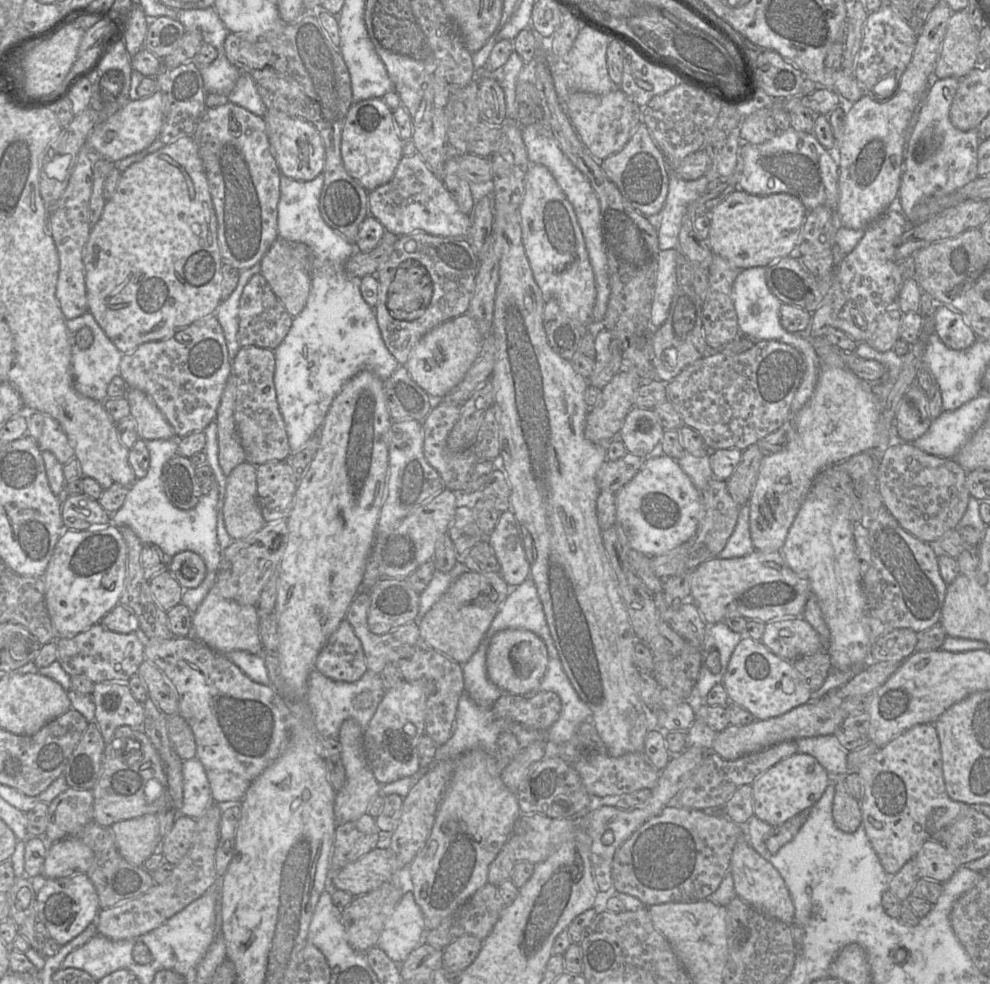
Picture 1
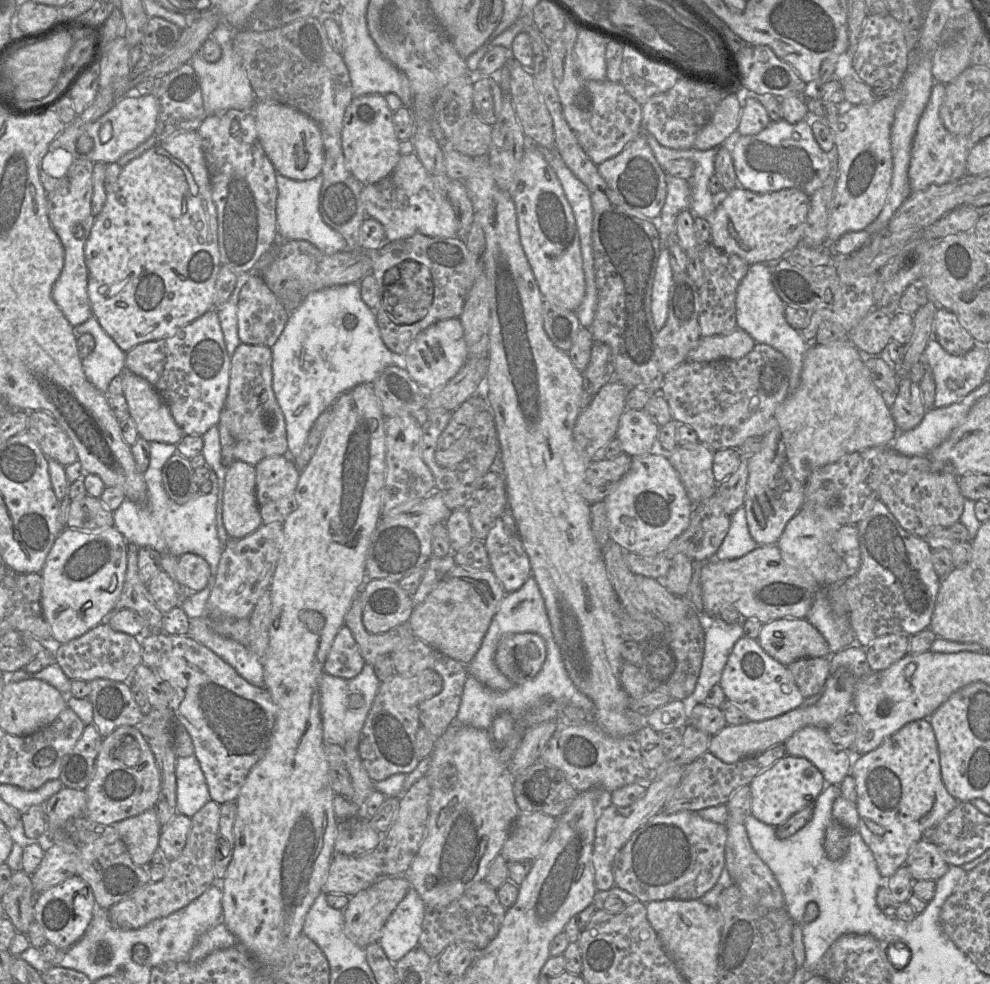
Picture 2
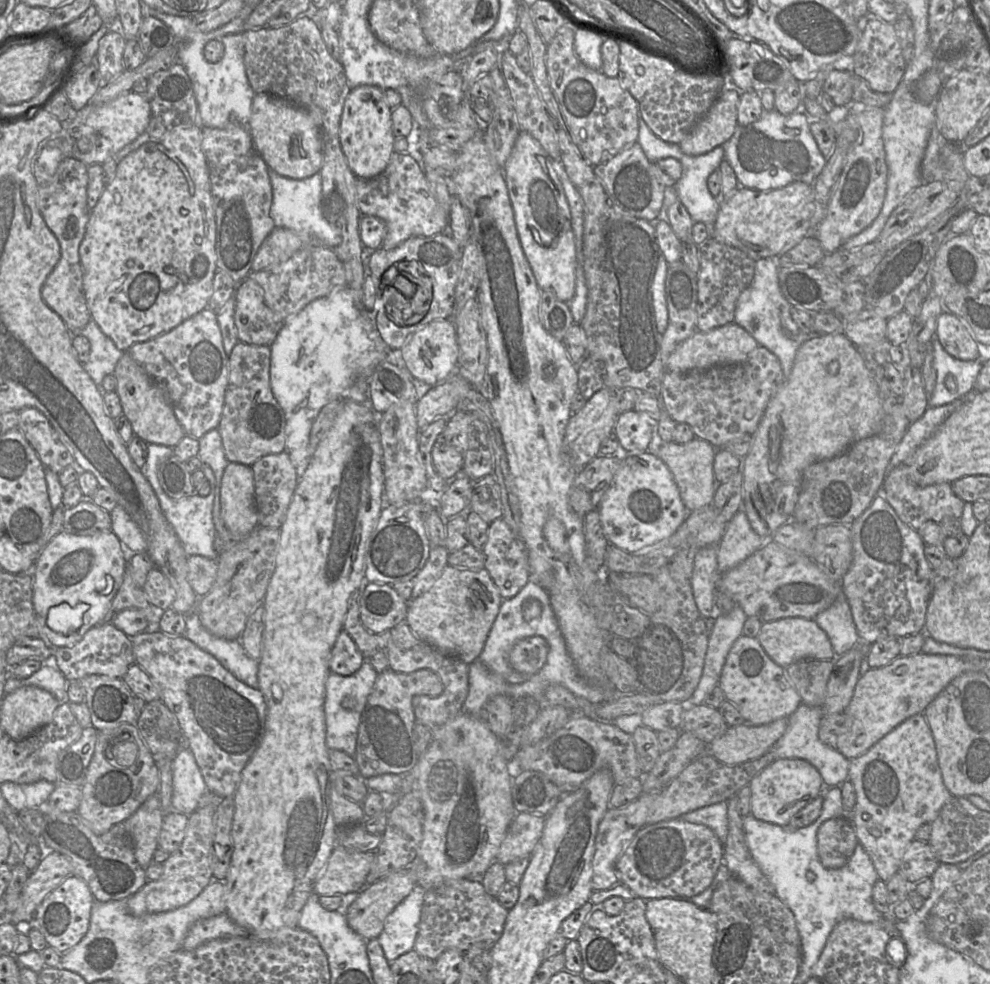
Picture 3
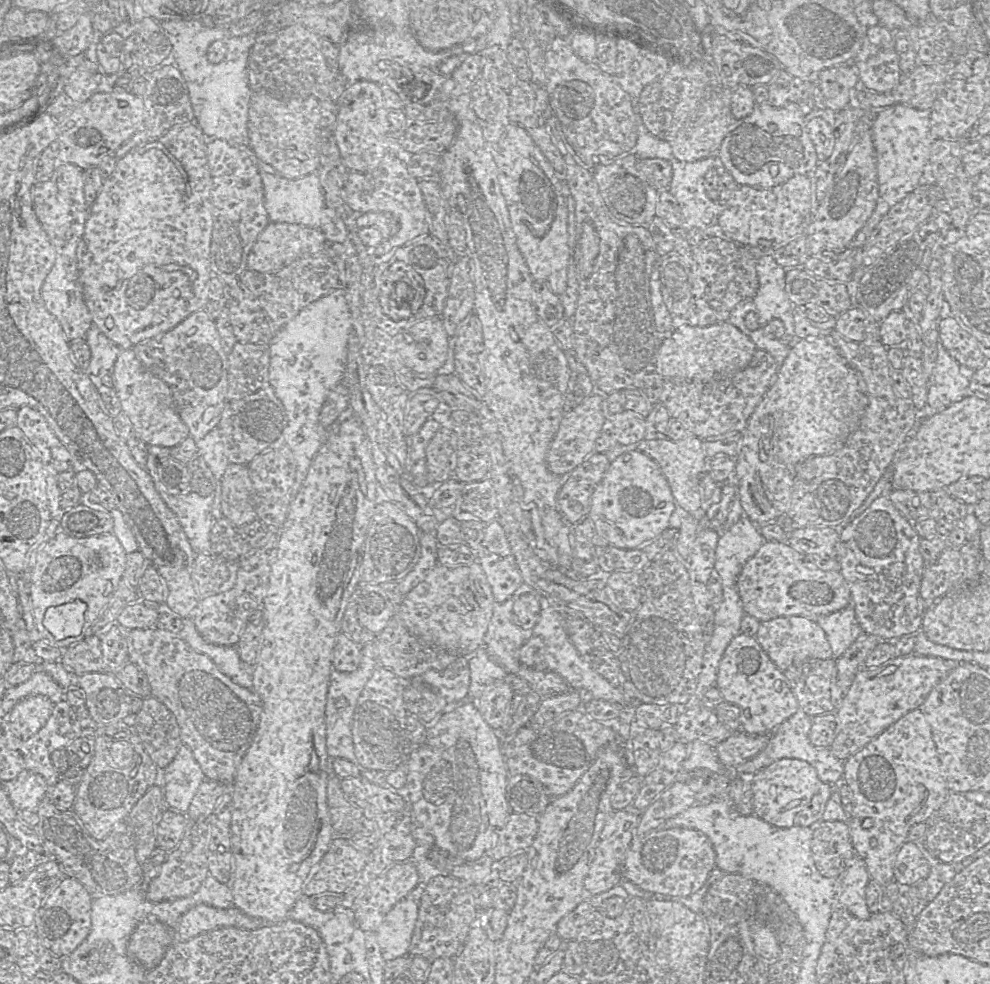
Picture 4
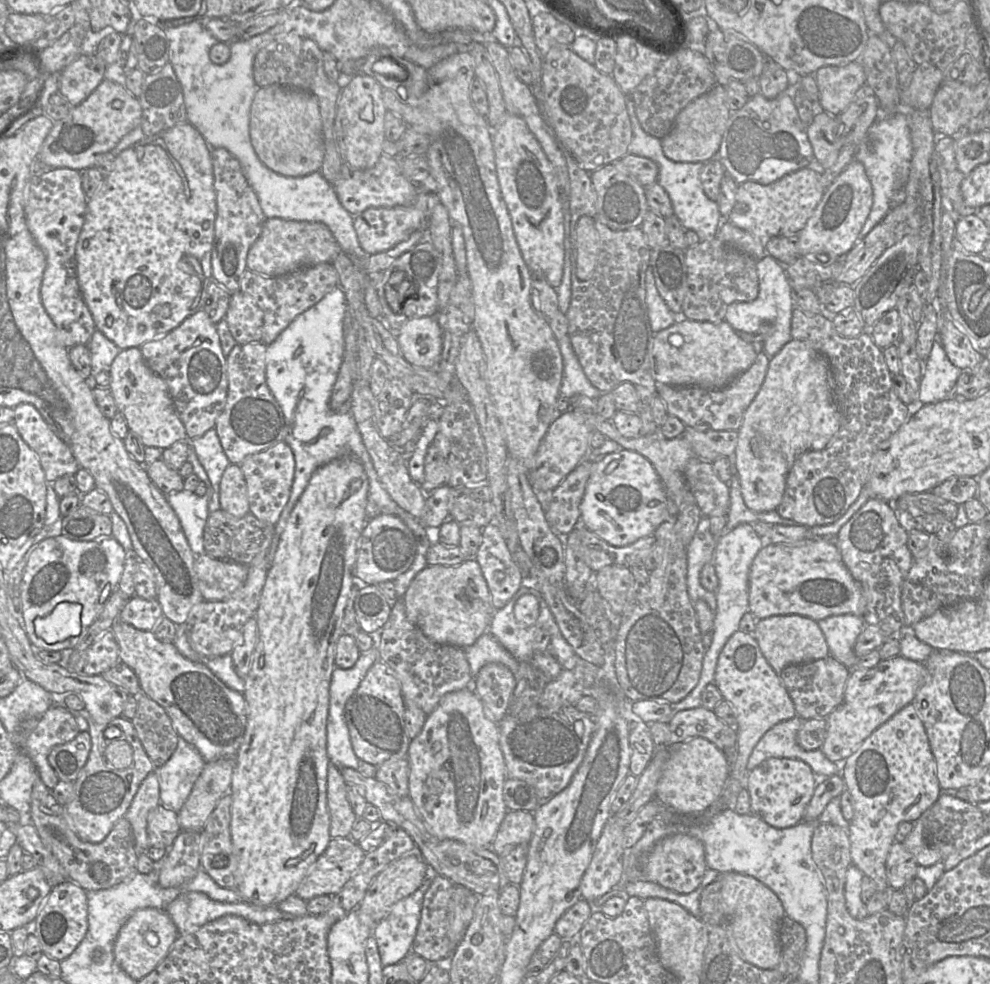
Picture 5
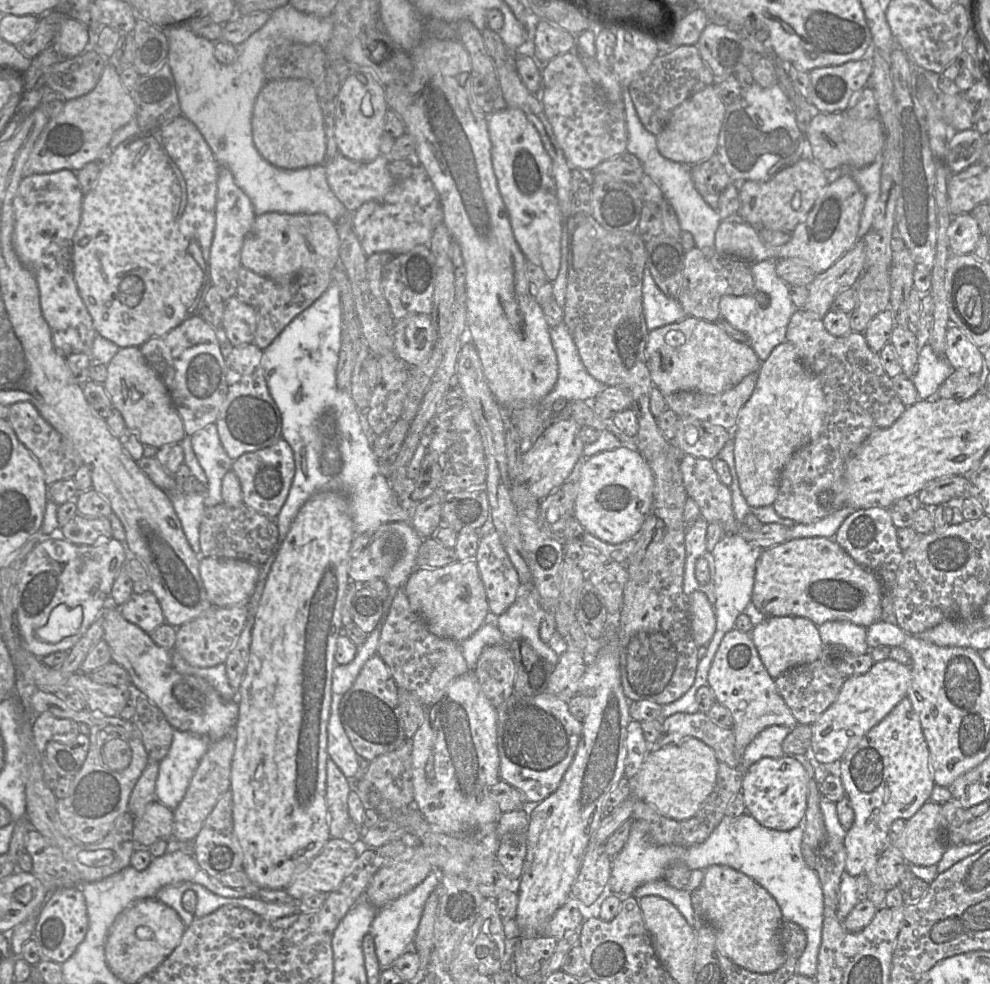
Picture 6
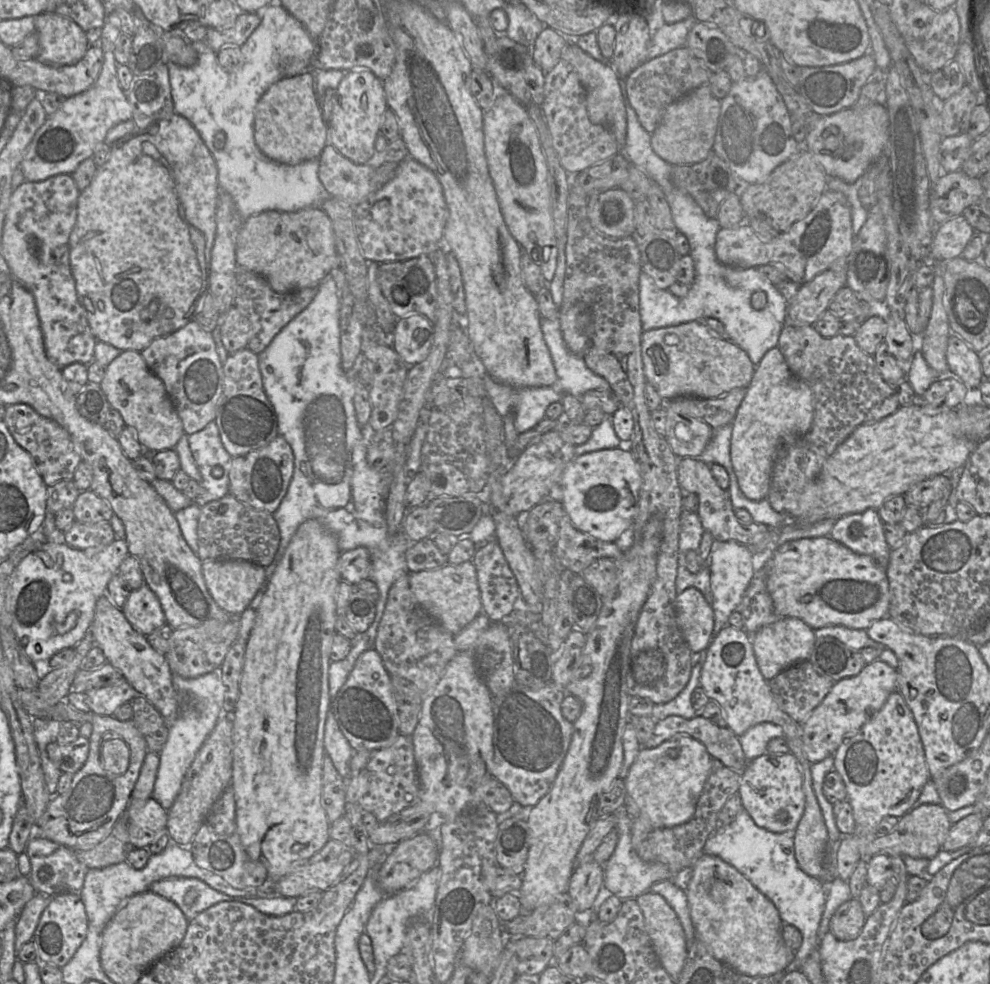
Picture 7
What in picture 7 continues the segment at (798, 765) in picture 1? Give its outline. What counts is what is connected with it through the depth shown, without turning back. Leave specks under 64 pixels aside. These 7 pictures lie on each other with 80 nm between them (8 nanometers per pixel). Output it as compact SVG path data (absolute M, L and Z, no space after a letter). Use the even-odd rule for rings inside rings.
M791 753L761 755L746 763L738 795L743 809L758 827L777 834L795 831L805 810L800 765Z

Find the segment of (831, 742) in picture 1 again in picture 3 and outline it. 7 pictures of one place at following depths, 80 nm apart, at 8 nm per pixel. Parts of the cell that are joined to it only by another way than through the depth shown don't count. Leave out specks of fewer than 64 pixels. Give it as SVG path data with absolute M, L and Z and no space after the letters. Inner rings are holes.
M800 704L788 717L785 733L768 751L774 760L802 759L813 765L821 775L824 785L828 787L840 786L848 779L850 760L844 757L837 749L823 744L818 737L820 720L823 717L821 708L809 707Z

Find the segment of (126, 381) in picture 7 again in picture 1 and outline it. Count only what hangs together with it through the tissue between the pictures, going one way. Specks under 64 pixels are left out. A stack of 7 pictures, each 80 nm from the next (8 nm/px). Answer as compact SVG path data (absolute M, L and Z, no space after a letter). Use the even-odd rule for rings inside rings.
M130 388L126 398L130 404L130 416L137 423L139 438L143 440L176 438L173 427L146 393Z

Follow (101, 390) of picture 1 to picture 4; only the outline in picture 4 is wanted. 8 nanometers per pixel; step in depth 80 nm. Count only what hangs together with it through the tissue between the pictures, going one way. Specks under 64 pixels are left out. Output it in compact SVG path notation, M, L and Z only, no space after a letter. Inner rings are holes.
M94 324L86 333L85 340L91 350L90 364L87 373L101 378L112 369L122 349L108 339Z

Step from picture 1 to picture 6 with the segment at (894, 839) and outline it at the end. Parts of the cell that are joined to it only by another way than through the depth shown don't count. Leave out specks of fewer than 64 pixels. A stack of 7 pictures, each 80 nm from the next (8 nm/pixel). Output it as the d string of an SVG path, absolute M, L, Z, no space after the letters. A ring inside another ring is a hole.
M907 697L903 698L884 719L871 728L854 747L845 752L838 761L837 770L846 796L854 810L854 822L843 839L846 850L845 871L854 877L866 875L870 881L867 899L877 908L885 907L887 890L882 887L877 872L877 863L881 853L890 845L890 826L896 819L911 818L926 802L930 801L935 785L930 765L930 752L920 719Z

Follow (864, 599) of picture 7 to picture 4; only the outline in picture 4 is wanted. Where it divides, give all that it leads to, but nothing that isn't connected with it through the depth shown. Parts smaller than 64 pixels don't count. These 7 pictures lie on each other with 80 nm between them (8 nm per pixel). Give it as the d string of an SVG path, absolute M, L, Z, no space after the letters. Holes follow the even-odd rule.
M765 541L737 578L744 613L760 623L783 616L817 618L851 604L850 590L841 571L823 571L805 555L784 543Z

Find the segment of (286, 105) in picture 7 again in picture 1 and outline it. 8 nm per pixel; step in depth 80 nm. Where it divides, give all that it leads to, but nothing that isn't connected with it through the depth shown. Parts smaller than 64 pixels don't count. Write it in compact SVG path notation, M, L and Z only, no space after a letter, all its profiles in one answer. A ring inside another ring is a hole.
M267 109L263 119L271 151L282 175L299 181L310 181L323 172L325 148L319 132L311 123L276 109Z

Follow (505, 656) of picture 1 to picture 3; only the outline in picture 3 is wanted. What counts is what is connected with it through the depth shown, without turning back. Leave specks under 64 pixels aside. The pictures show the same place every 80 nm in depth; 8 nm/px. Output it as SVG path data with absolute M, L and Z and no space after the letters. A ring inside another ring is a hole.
M526 637L515 643L508 661L514 670L532 675L544 665L547 653L548 644L543 637Z

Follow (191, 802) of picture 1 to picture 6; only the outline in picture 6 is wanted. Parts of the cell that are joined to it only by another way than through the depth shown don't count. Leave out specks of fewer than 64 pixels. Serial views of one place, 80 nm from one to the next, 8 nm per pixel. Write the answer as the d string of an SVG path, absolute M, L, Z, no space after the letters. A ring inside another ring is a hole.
M174 729L169 752L158 765L155 786L158 802L171 810L177 808L209 744L206 737Z

